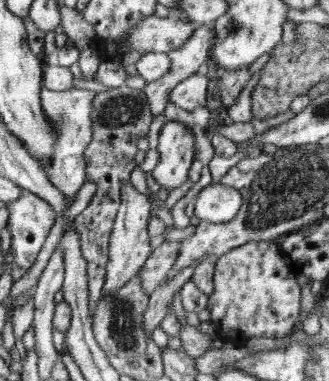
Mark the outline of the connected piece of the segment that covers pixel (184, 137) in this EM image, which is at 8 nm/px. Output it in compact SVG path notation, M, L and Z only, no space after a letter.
M169 120L159 131L159 161L152 170L161 188L178 188L188 179L194 160L194 135L186 124Z

